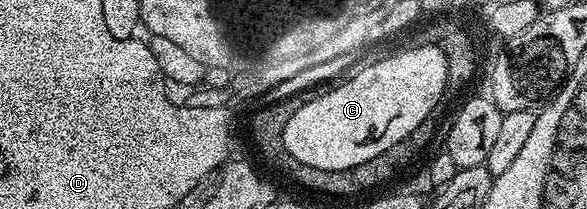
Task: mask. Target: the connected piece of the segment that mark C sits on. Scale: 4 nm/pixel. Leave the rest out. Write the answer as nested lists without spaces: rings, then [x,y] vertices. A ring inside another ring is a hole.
[[[428,43],[425,47],[408,47],[393,55],[385,54],[374,65],[349,76],[345,83],[338,84],[333,91],[325,95],[313,94],[286,121],[283,146],[290,157],[302,165],[310,165],[314,169],[350,169],[354,165],[362,165],[362,161],[370,161],[370,157],[378,157],[378,153],[390,149],[390,145],[398,145],[402,137],[414,133],[427,115],[442,103],[442,97],[446,95],[447,59],[443,46],[436,44],[435,47]]]

